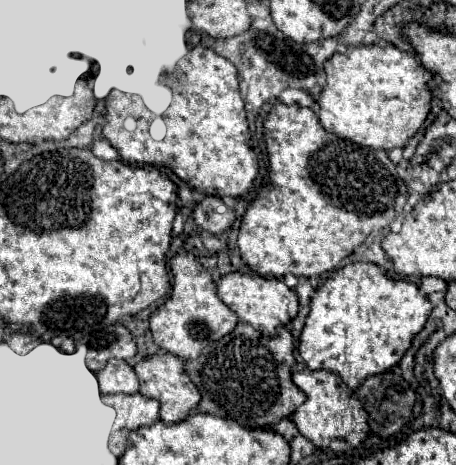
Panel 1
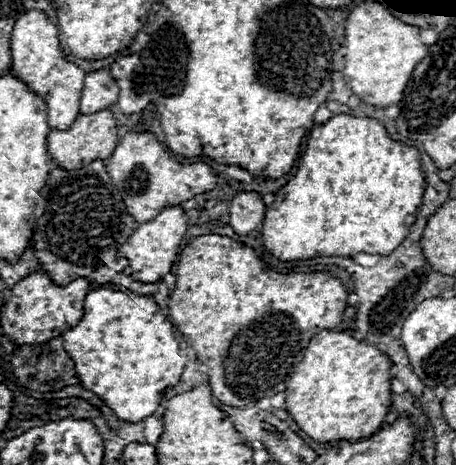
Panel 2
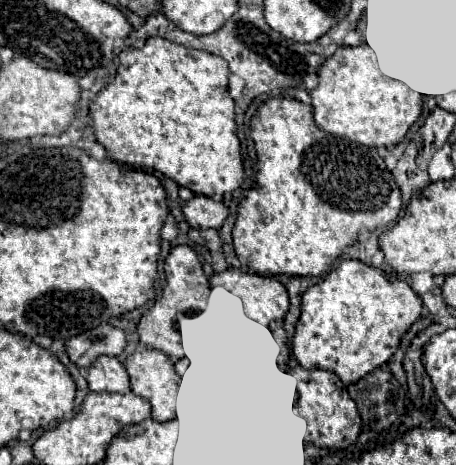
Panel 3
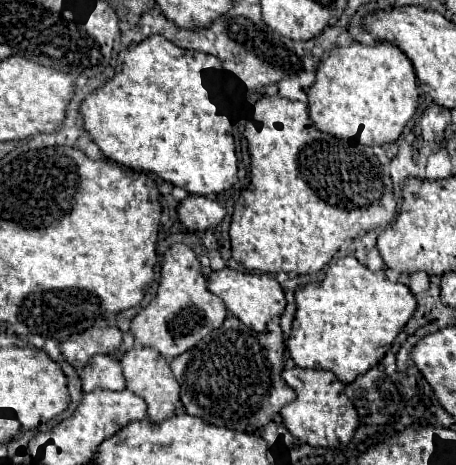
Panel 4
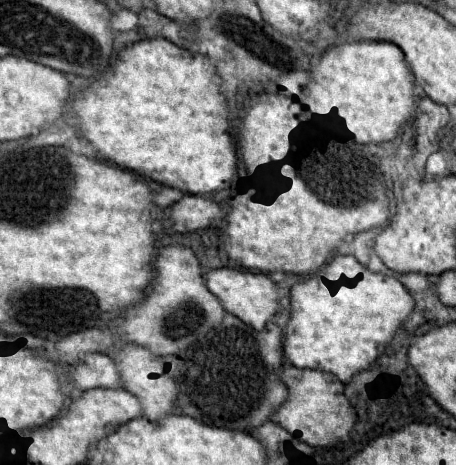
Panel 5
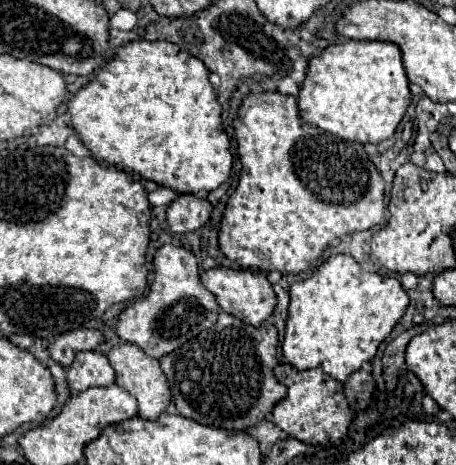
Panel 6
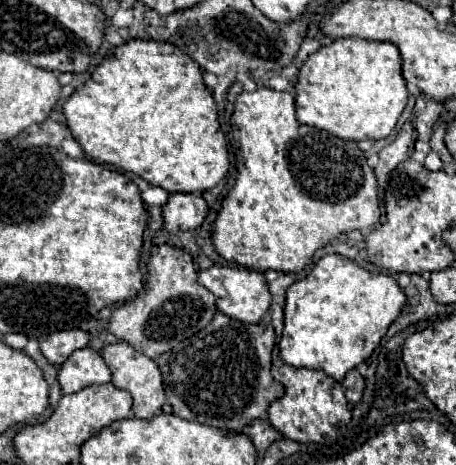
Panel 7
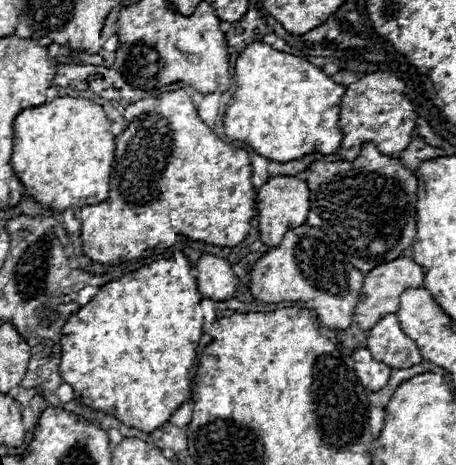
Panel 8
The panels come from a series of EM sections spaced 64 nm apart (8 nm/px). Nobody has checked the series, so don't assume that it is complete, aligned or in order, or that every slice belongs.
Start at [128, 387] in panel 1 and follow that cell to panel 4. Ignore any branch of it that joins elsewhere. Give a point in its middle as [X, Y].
[104, 372]

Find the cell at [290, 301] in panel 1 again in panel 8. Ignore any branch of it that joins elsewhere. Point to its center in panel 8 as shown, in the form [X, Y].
[282, 201]

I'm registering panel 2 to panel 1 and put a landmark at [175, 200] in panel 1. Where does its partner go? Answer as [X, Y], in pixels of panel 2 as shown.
[264, 180]

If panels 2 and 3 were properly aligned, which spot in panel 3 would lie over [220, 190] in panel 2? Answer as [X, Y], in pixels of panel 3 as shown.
[191, 242]

